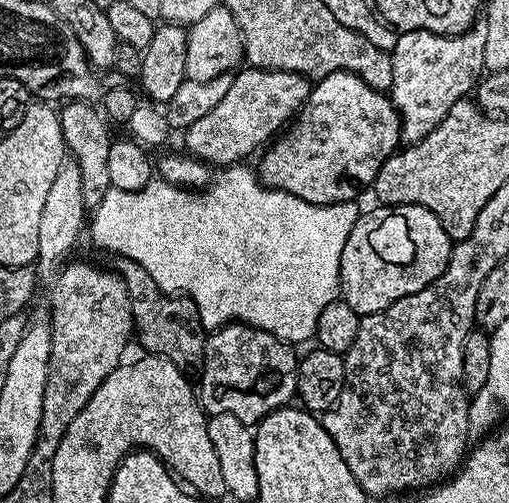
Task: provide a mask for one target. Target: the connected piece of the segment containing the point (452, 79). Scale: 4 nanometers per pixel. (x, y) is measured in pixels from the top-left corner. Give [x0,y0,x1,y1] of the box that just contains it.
[389,19,486,145]

